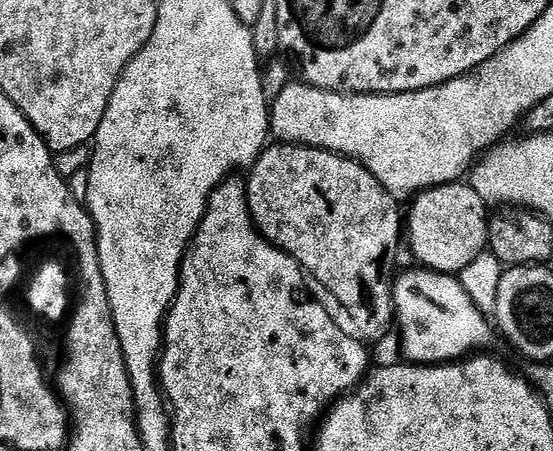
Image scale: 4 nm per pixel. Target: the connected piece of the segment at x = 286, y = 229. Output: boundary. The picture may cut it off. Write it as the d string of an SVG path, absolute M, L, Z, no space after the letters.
M276 143L274 145L275 148L271 148L272 146L264 147L262 154L259 155L258 160L255 161L254 164L251 165L249 169L249 175L251 177L246 177L245 183L247 186L247 205L249 206L249 210L251 211L251 218L255 221L255 227L259 229L259 233L264 236L267 240L271 241L272 244L275 245L276 248L279 248L283 252L287 252L294 258L294 260L299 263L300 268L303 269L304 273L313 281L315 279L315 284L320 288L323 293L317 296L317 299L320 304L323 305L323 309L328 312L329 315L333 318L333 322L337 322L337 326L341 326L341 330L345 330L345 334L349 334L349 338L353 338L354 340L362 340L364 344L371 346L374 345L374 340L379 340L383 335L386 334L390 328L393 328L393 325L396 323L395 319L395 289L393 287L393 276L391 272L391 267L395 264L395 251L399 248L399 240L401 244L401 237L405 232L405 220L401 215L399 216L399 208L400 205L397 203L395 197L388 194L387 191L381 186L381 182L377 182L377 178L373 178L373 174L369 174L369 170L365 170L360 166L357 162L353 162L352 160L346 160L343 156L338 156L336 152L326 152L325 150L321 150L320 148L305 148L297 144L280 144Z

